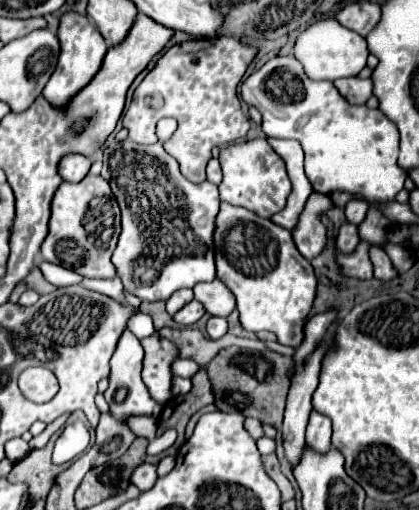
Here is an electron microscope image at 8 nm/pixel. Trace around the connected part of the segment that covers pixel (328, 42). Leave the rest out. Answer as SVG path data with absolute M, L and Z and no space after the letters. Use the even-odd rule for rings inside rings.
M325 18L313 22L307 30L303 30L297 36L293 54L303 64L305 72L313 80L337 80L337 78L349 78L357 76L365 64L367 64L367 42L359 34L353 34L353 30L345 30L335 18Z

